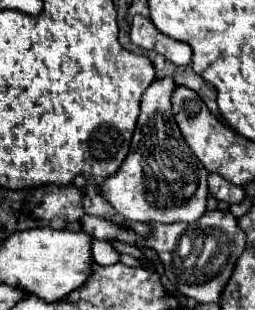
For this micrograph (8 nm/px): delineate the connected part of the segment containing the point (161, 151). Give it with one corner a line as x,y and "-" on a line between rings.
173,77
155,79
141,99
141,115
137,119
137,127
131,141
131,151
127,155
127,161
123,163
123,169
111,181
105,181
101,185
105,199
113,205
115,213
119,213
125,219
131,221
159,221
159,223
193,223
205,213
207,205
207,171
201,165
201,161
193,155
189,145
185,143
171,109
171,95
177,89
177,83

